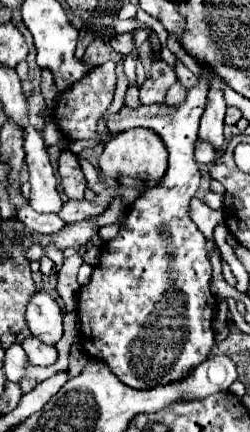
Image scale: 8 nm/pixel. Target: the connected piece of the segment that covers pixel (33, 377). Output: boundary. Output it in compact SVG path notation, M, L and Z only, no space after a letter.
M61 350L61 356L53 366L33 366L33 364L27 362L27 374L23 376L23 380L19 380L19 386L21 386L23 394L31 392L37 384L47 380L49 376L53 376L53 374L57 374L61 370L67 370L67 356L69 356L69 352Z

